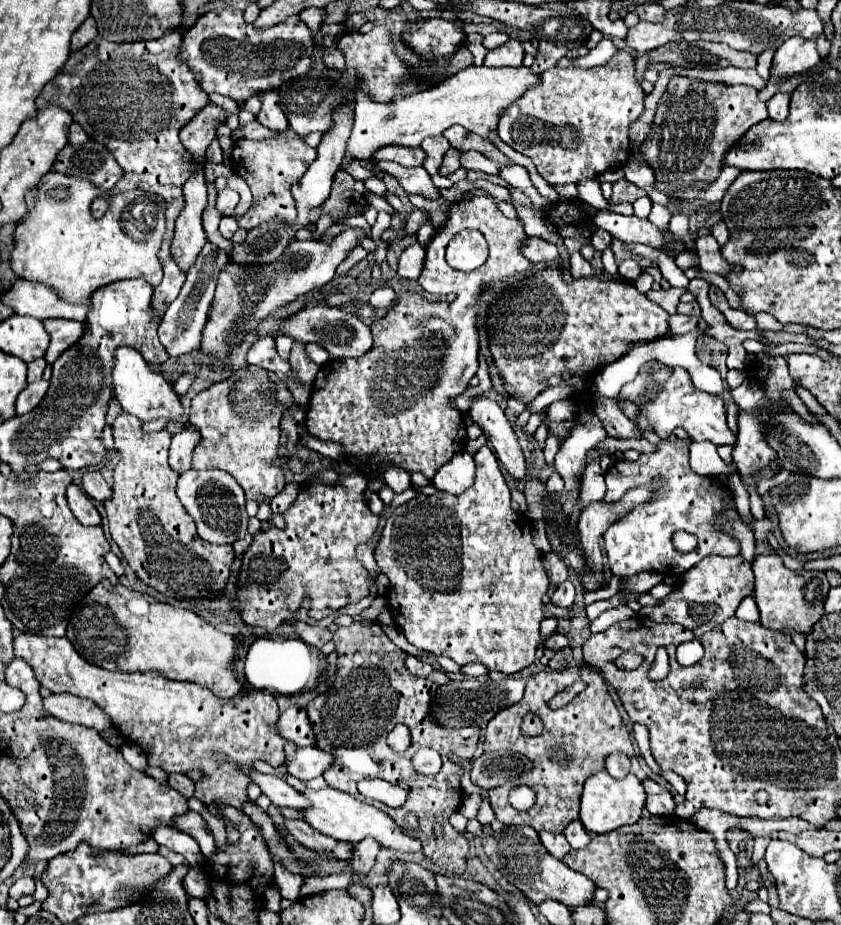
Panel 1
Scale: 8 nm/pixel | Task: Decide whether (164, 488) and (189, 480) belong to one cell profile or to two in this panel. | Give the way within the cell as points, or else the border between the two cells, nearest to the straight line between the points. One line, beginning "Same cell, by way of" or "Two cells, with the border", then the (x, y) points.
Two cells, with the border (179, 474), (176, 493), (182, 505), (186, 508), (187, 514), (190, 514), (191, 518), (194, 519), (198, 535), (203, 540), (213, 544), (233, 544)

